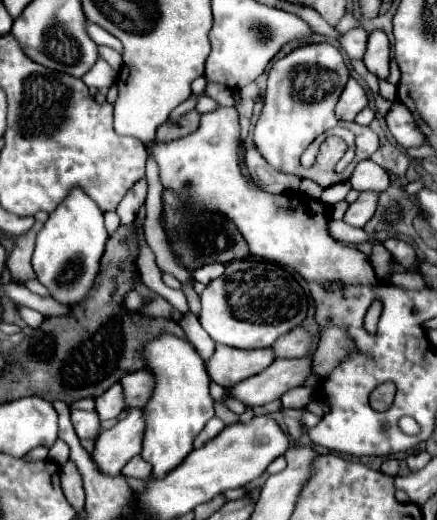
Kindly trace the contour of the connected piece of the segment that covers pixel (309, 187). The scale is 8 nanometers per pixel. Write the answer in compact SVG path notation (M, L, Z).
M303 179L303 181L301 181L299 191L305 193L305 195L309 195L311 199L319 199L319 195L323 193L323 189L321 189L315 181L309 181L309 179Z

